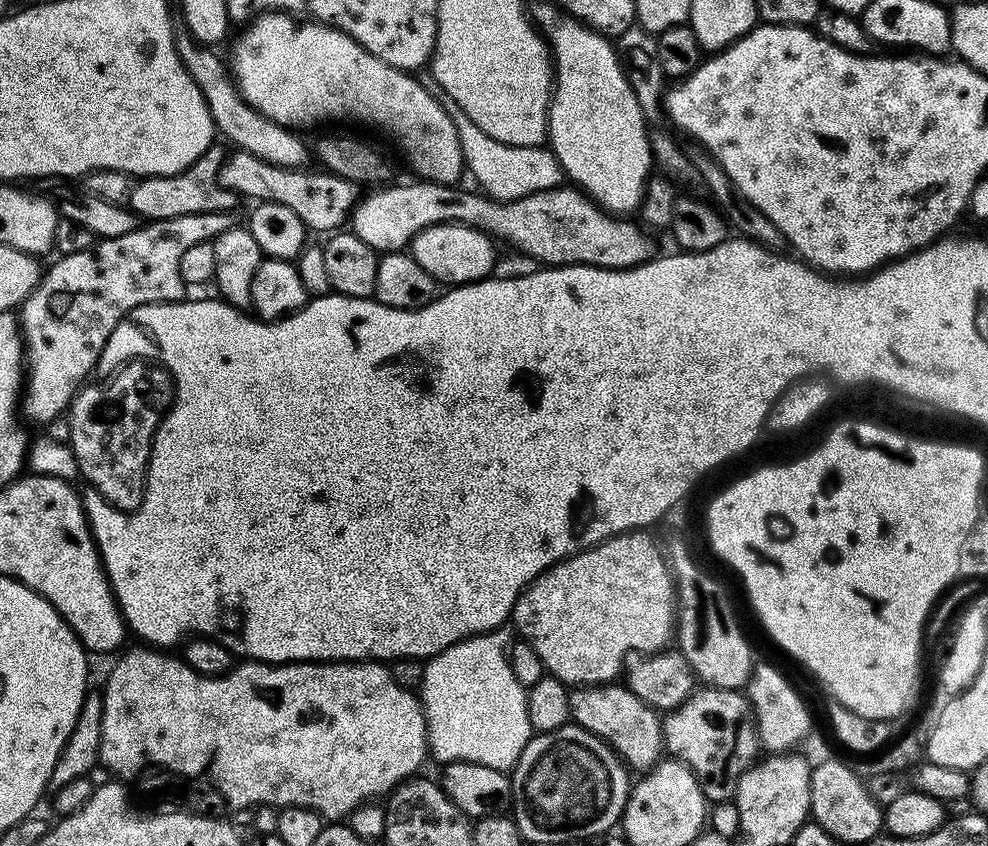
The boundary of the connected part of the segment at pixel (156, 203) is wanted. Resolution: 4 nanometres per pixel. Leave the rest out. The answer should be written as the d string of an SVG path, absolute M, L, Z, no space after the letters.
M213 146L202 154L186 170L182 170L173 176L145 176L137 179L132 185L132 193L127 202L127 207L143 218L151 222L156 220L181 218L183 215L196 215L203 212L233 211L238 196L228 188L220 184L220 167L226 159L226 152L219 146Z

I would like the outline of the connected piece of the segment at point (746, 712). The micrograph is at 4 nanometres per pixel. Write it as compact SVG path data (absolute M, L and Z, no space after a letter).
M707 686L695 689L679 707L663 717L661 732L665 751L696 774L705 801L725 804L735 797L736 769L732 758L744 740L740 728L750 717L751 704L745 693Z

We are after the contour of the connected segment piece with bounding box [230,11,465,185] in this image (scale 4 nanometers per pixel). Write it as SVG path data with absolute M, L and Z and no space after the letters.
M264 11L241 28L244 29L240 37L232 44L230 75L245 103L265 118L291 130L324 124L327 120L357 120L360 124L373 124L396 139L397 146L404 151L409 166L417 172L415 175L419 179L451 185L459 181L456 179L460 172L462 176L465 166L458 130L450 114L446 114L446 110L430 98L419 79L412 77L415 75L379 60L340 28L308 18L297 18L286 12Z

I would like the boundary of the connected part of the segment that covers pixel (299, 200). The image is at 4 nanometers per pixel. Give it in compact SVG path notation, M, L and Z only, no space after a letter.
M264 161L256 164L256 195L252 200L256 202L269 200L287 206L290 210L294 210L294 214L298 214L298 218L302 218L305 228L313 233L335 233L343 225L340 223L343 220L345 223L351 217L352 209L361 199L361 185L341 176L335 176L334 173L327 170L310 171L279 168Z

